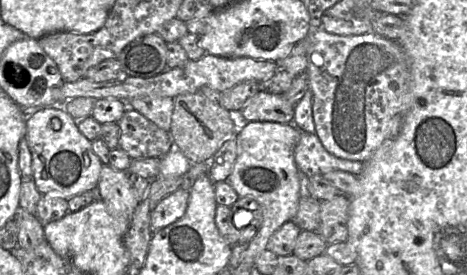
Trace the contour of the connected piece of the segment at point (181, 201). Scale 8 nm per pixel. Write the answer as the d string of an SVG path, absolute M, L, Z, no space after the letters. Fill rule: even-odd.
M177 189L157 204L150 217L152 234L183 217L187 209L189 195L190 190Z

